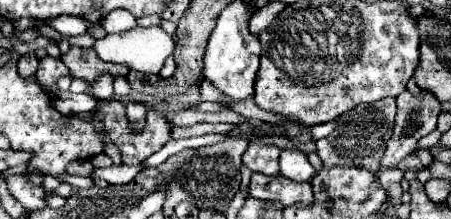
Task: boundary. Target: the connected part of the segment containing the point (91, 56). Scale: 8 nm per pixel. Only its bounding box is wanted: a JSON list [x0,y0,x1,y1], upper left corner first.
[61,46,129,82]

